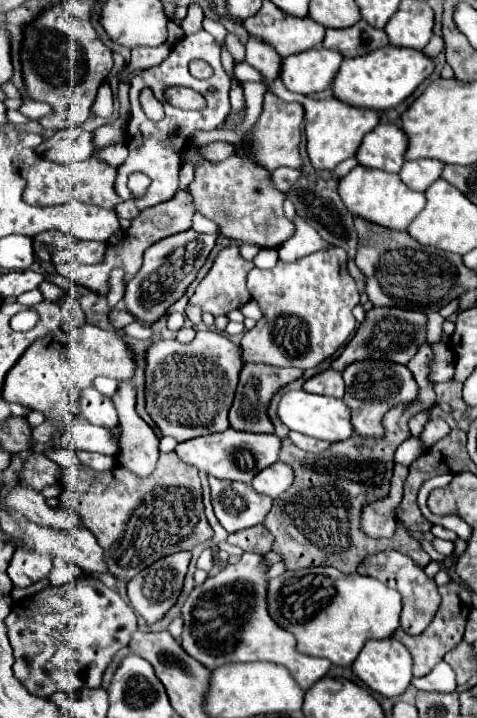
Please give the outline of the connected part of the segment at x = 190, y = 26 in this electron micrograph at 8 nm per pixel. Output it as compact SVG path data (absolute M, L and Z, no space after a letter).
M190 5L190 7L188 7L188 15L182 19L180 27L184 29L186 35L190 35L190 33L202 29L202 19L204 19L202 7L198 7L198 5Z

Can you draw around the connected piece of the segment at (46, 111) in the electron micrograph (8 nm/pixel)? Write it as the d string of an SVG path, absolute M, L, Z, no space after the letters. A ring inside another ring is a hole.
M26 99L21 105L19 111L30 119L40 119L44 115L50 115L52 113L52 107L46 103L40 103L40 101L32 101L32 99Z

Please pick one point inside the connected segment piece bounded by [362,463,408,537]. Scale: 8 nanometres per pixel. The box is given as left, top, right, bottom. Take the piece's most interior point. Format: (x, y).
(378, 520)

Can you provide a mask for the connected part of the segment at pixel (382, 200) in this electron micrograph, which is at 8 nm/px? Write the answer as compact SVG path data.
M362 165L352 169L346 177L340 179L338 193L342 201L346 203L346 207L350 209L350 213L370 219L372 223L378 223L382 227L392 227L396 231L404 231L426 205L424 193L418 193L406 187L396 173L368 169Z

